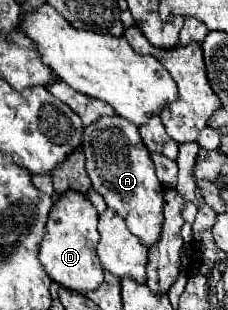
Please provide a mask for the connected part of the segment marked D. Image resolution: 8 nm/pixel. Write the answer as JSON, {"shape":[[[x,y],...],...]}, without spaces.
{"shape":[[[64,193],[62,197],[54,199],[46,223],[46,233],[42,237],[38,251],[38,259],[52,281],[80,293],[94,291],[100,287],[104,279],[104,269],[96,253],[98,243],[96,227],[98,227],[98,213],[96,207],[88,201],[88,197],[82,197],[82,193]]]}

